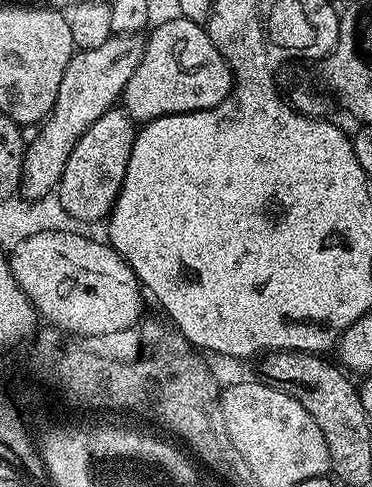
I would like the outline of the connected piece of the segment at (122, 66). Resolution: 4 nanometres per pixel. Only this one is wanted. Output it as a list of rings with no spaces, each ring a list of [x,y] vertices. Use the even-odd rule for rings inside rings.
[[[139,34],[134,35],[114,35],[109,37],[103,45],[98,45],[98,49],[77,50],[73,54],[70,65],[66,65],[66,73],[62,73],[62,85],[58,85],[58,97],[54,101],[52,111],[47,119],[43,120],[40,132],[24,148],[24,164],[21,167],[21,181],[19,194],[28,200],[46,198],[59,188],[60,178],[66,169],[66,161],[74,149],[76,142],[102,117],[102,113],[113,110],[117,106],[118,100],[124,94],[126,81],[138,69],[138,61],[142,61],[145,40]]]

